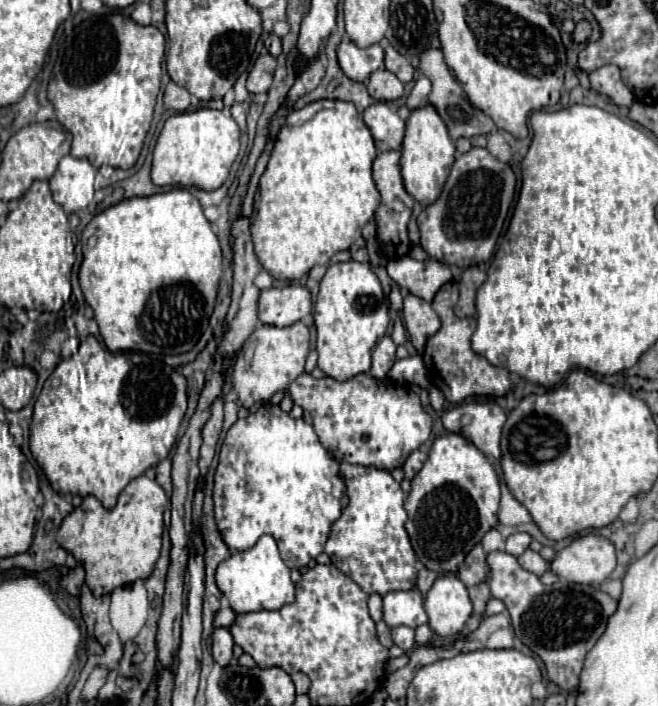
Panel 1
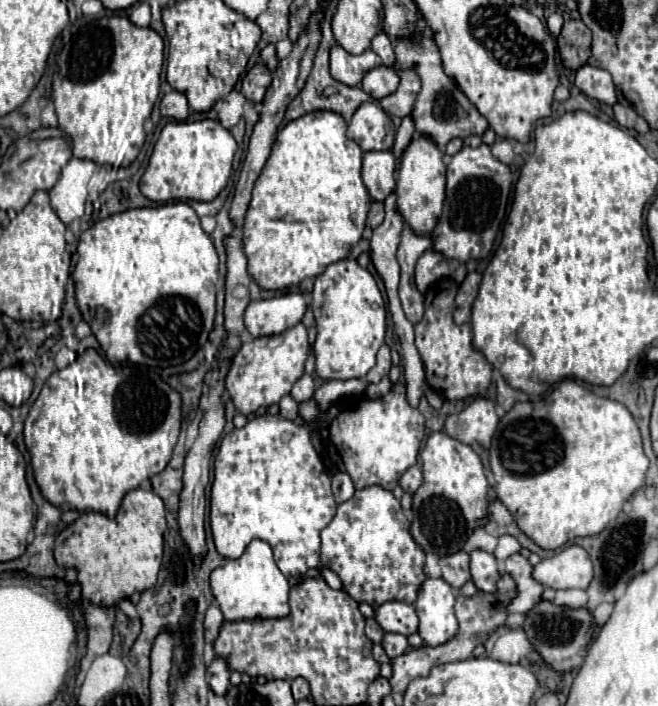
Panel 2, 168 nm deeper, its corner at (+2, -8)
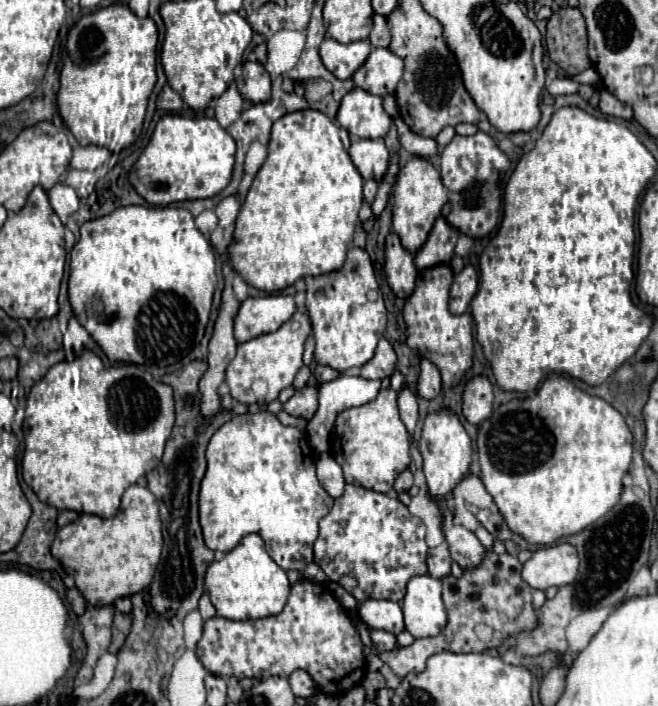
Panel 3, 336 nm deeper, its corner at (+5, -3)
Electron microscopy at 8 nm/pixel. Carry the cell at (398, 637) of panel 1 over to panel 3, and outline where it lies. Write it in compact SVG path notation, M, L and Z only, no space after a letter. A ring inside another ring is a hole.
M370 630L372 642L378 646L378 650L392 650L396 648L396 636L386 630Z

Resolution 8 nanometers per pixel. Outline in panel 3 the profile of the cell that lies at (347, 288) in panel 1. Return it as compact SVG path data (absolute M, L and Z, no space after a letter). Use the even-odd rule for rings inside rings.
M348 248L346 262L340 270L320 276L306 276L306 308L312 320L312 332L316 340L314 358L322 366L330 366L344 372L352 366L364 366L378 340L386 330L386 308L374 276L372 262L366 250Z

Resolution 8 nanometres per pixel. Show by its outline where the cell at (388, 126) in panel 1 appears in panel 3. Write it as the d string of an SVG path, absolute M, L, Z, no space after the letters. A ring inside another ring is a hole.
M350 90L340 104L338 124L358 138L384 138L392 126L392 118L382 108L382 98L366 90Z

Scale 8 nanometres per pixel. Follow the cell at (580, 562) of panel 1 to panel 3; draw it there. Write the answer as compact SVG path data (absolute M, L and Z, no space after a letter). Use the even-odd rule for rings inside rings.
M556 544L540 548L524 564L522 578L530 588L546 590L550 586L566 586L576 580L578 574L578 554L572 544Z

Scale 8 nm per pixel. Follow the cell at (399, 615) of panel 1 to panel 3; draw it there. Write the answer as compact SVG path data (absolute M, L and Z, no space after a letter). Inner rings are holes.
M370 598L360 604L358 614L368 628L380 628L392 634L400 634L404 630L404 614L398 602Z

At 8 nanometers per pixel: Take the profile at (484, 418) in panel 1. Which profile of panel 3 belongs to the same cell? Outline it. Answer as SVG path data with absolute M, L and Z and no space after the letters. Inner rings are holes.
M486 376L472 378L464 388L462 400L464 400L464 404L462 404L464 418L474 426L482 424L492 414L492 384L490 384L490 380Z

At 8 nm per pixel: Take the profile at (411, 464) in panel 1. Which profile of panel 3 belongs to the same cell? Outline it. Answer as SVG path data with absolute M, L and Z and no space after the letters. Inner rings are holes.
M406 468L398 478L396 478L396 482L394 482L394 490L396 492L408 492L410 490L410 486L414 484L414 476L412 476L412 472Z

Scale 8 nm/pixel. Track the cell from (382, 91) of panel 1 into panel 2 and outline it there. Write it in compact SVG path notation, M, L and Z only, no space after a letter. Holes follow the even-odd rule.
M379 65L363 77L361 87L363 87L363 91L367 91L367 95L371 95L375 101L379 101L379 99L391 95L399 87L399 73L393 67Z

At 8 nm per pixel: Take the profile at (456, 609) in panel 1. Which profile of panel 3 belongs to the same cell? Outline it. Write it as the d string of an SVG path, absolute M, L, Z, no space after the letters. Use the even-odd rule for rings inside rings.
M430 574L414 576L404 596L404 624L414 638L430 638L444 630L448 614L442 600L442 580Z

